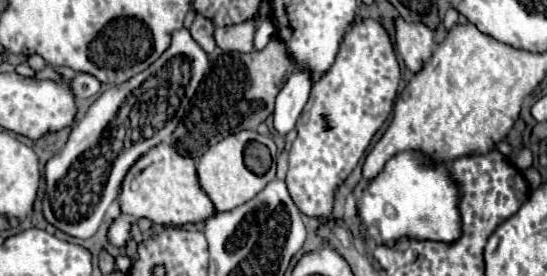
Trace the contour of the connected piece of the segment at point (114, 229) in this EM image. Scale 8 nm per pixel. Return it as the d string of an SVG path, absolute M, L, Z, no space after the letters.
M119 213L119 217L115 217L115 221L107 229L107 239L113 247L123 249L127 247L129 237L131 237L131 221L127 221L123 213Z

